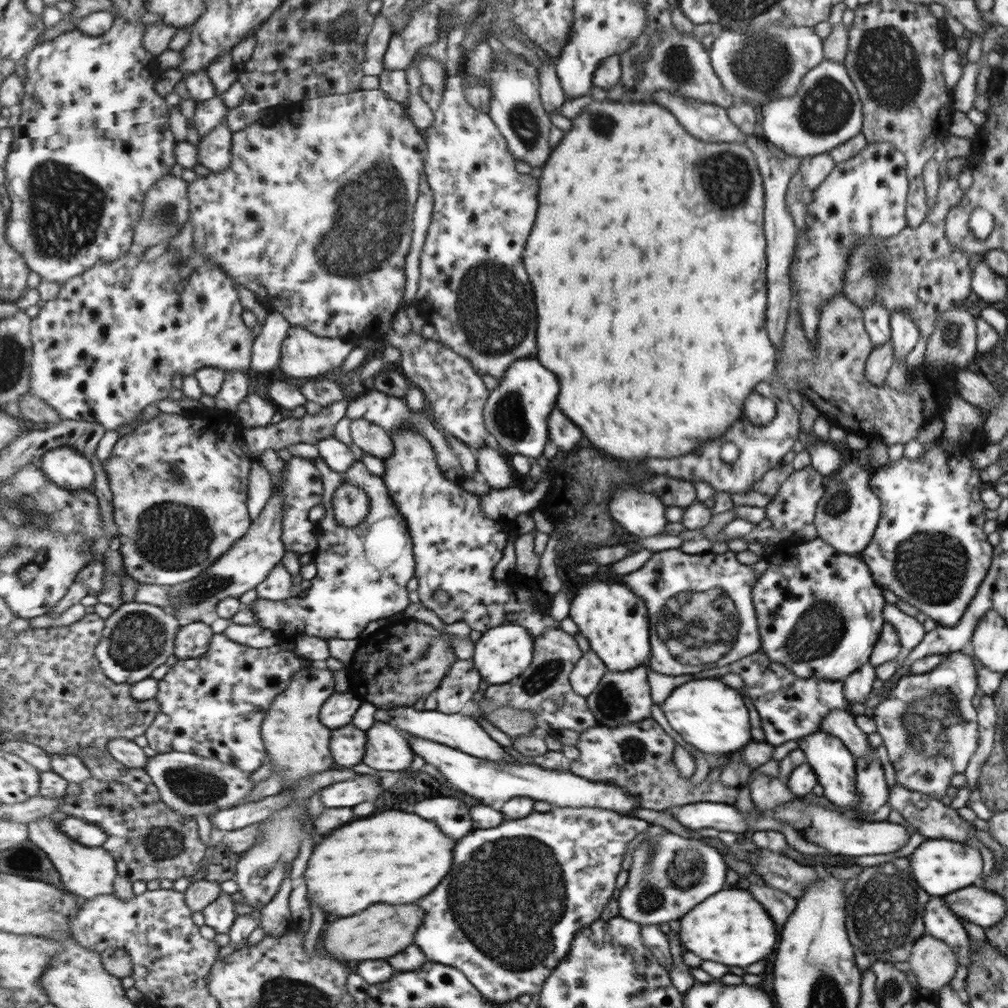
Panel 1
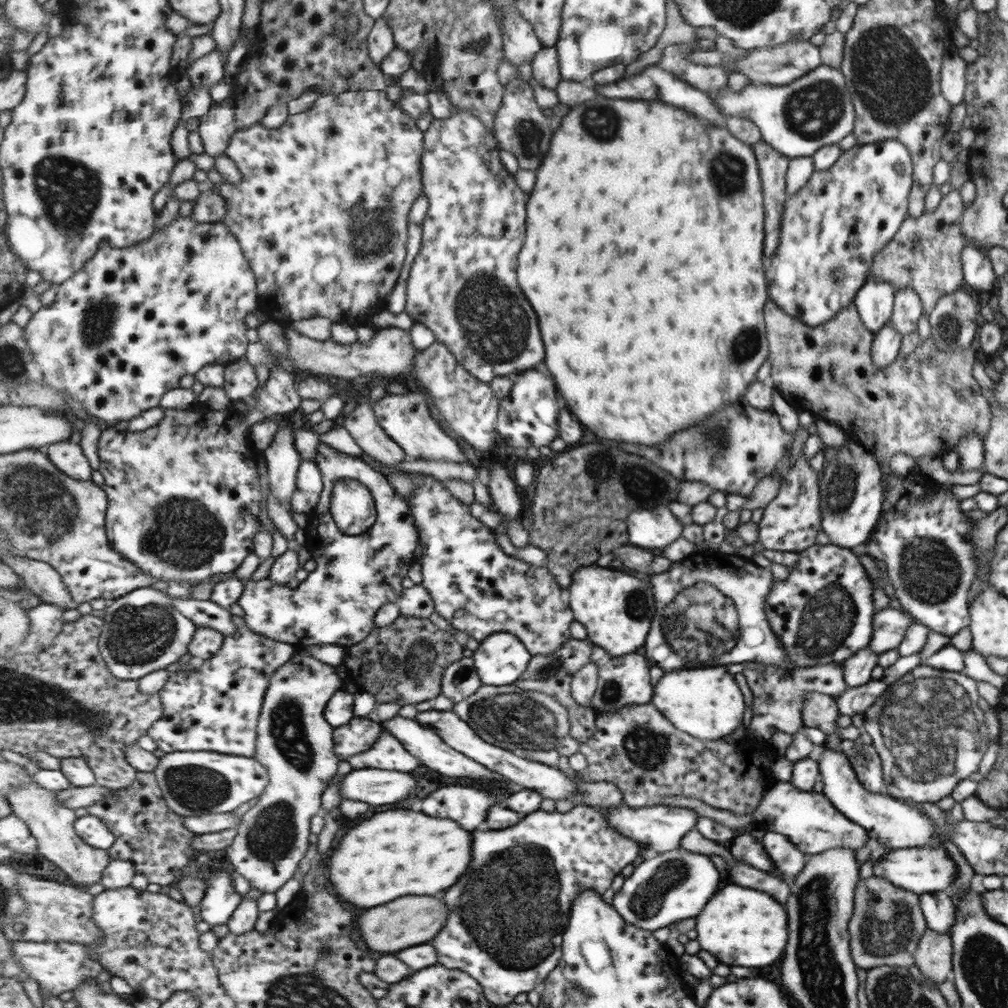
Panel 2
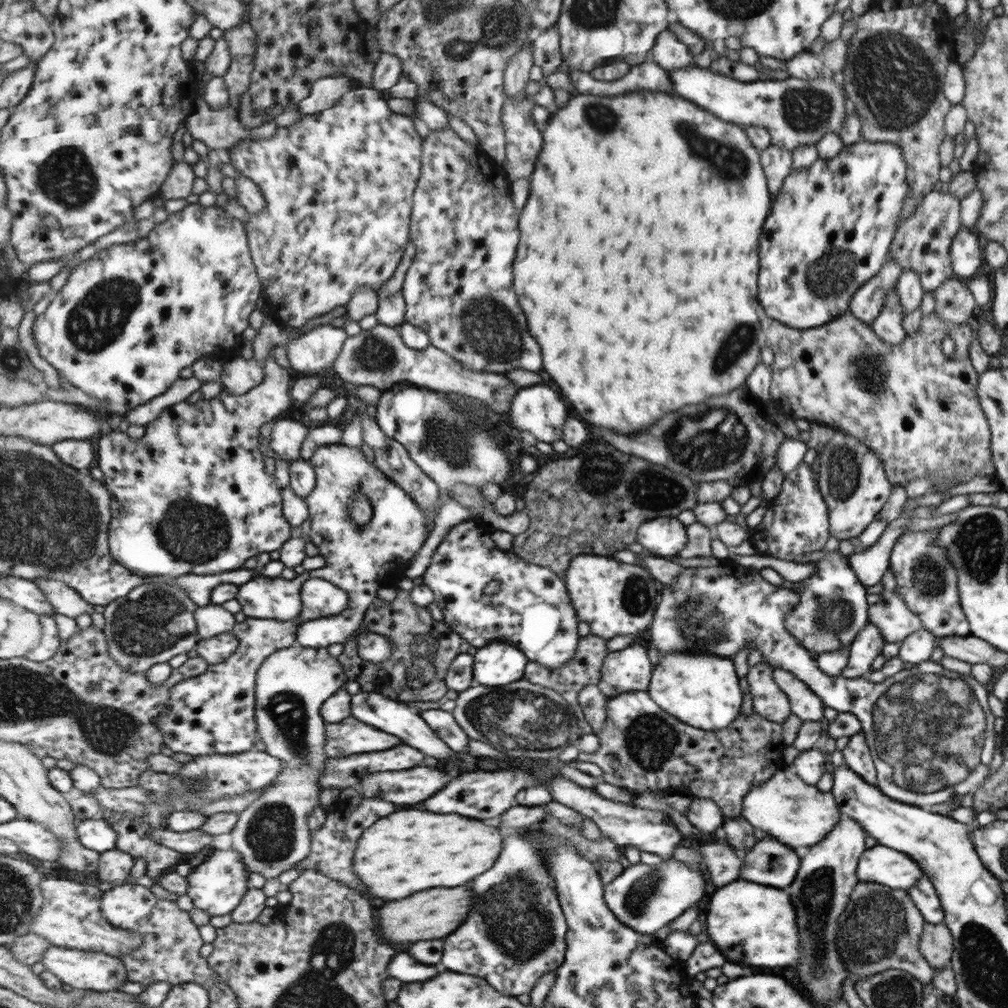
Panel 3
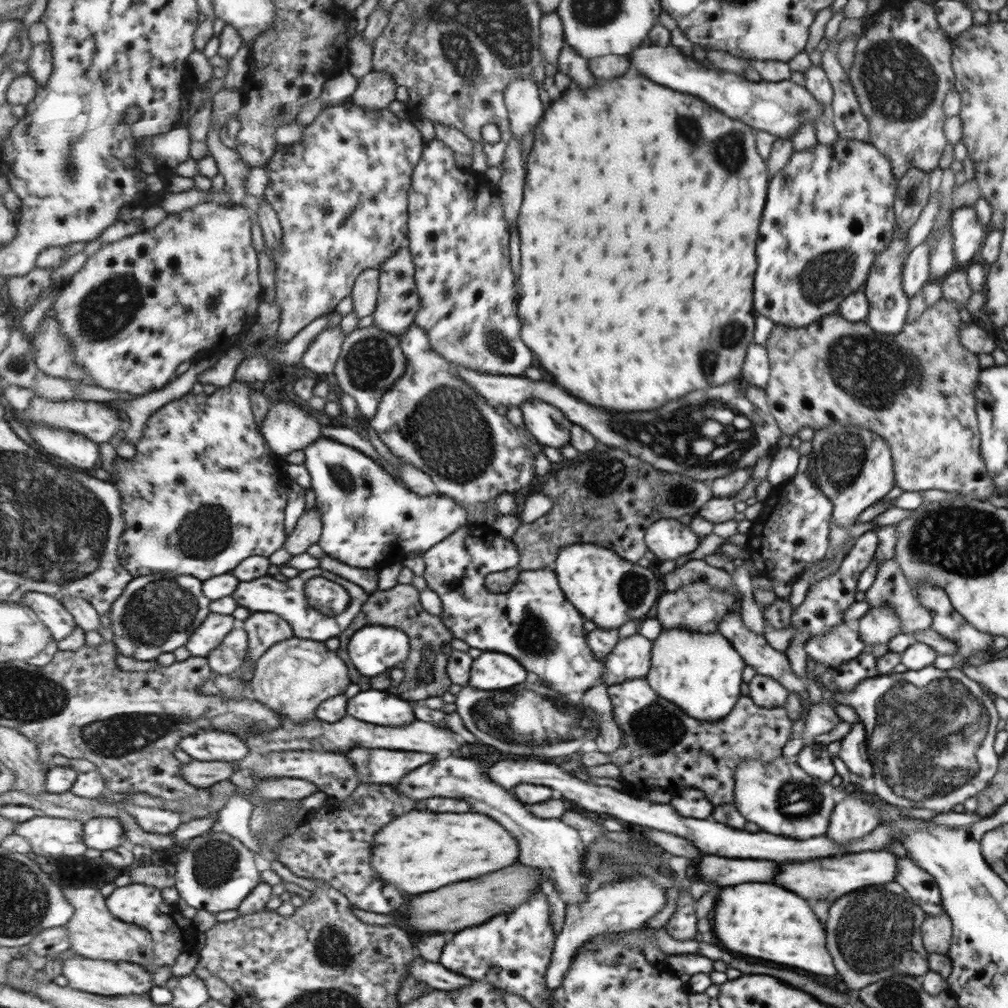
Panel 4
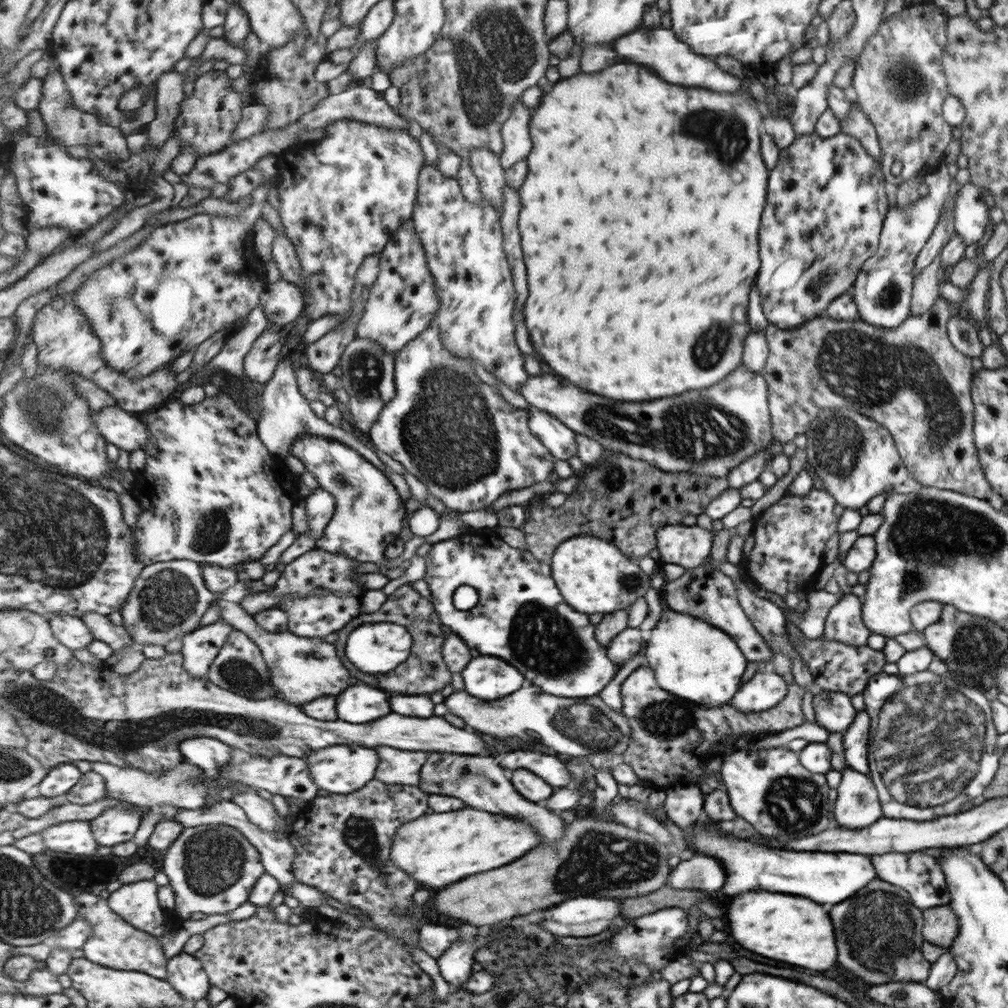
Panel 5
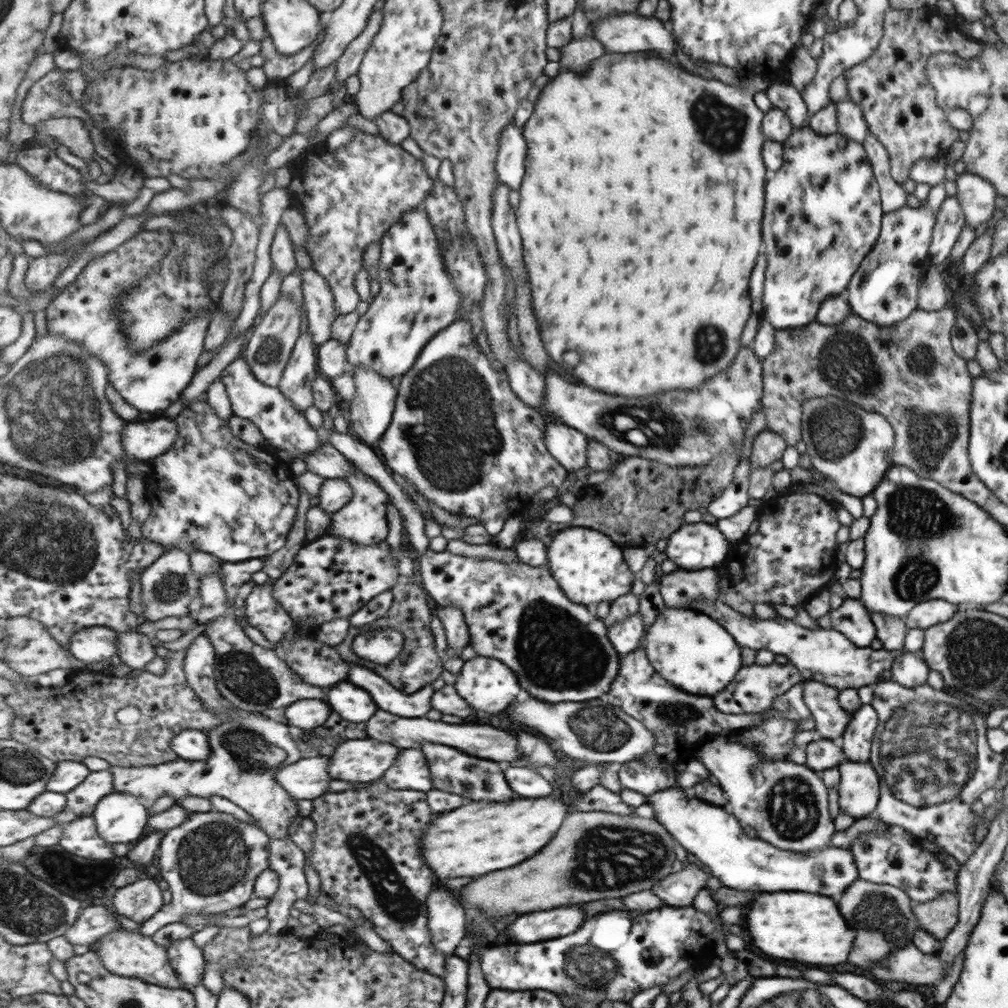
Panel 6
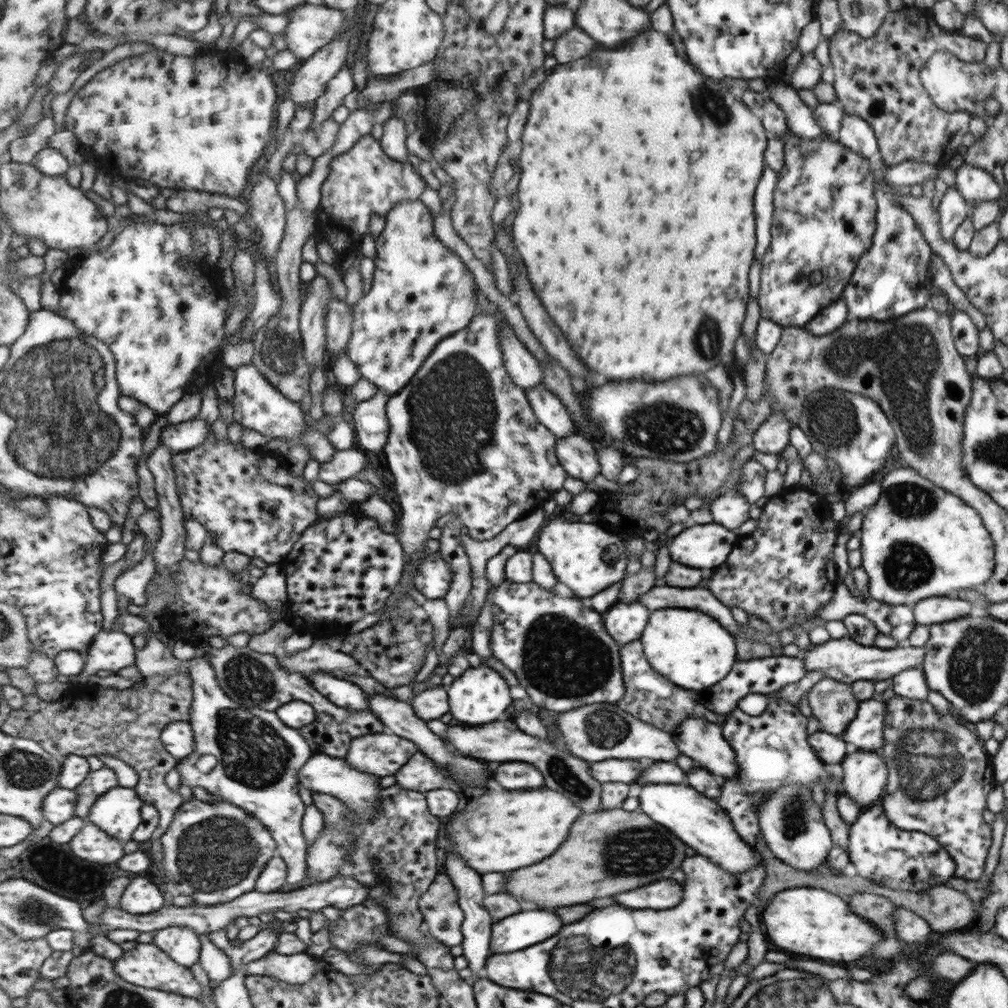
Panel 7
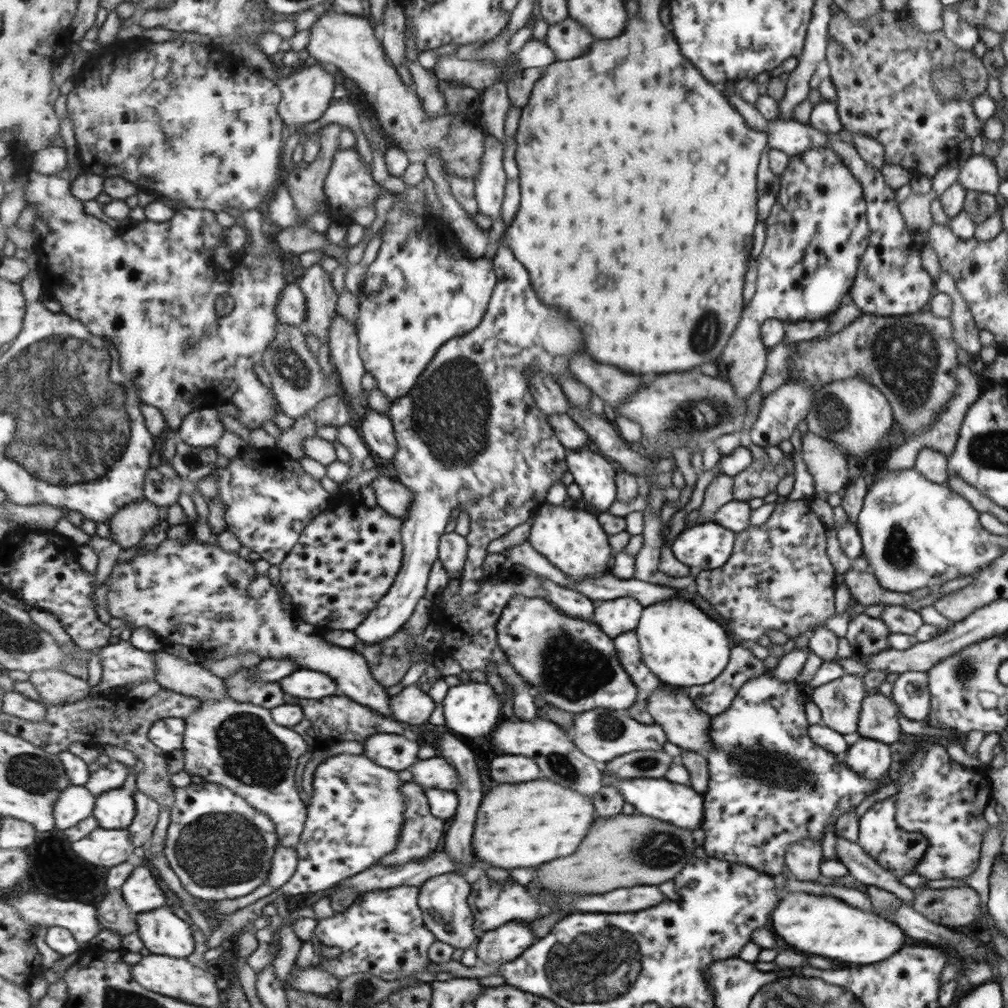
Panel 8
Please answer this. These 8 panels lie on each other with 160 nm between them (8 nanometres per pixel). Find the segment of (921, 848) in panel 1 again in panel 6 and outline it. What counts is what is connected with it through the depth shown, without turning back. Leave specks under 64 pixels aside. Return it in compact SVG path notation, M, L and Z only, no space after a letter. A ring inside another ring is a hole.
M677 786L649 795L646 803L654 810L655 820L663 824L687 853L709 868L721 887L749 892L797 890L833 896L859 879L854 856L848 849L825 847L817 852L783 852L761 839L747 837L728 809L707 804Z

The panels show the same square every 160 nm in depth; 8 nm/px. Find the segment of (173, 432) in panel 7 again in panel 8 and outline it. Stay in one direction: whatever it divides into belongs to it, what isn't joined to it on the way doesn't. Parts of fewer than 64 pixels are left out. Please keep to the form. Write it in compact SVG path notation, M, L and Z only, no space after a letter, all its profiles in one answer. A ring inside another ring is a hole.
M211 406L191 412L183 419L177 431L179 439L183 442L191 446L209 448L221 440L225 426L219 419L219 411Z

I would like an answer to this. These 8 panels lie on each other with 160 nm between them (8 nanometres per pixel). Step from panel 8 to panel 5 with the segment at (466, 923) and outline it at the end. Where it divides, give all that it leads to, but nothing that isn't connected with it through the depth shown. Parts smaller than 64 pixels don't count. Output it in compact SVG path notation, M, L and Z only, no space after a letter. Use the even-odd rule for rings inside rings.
M425 923L418 932L420 948L438 960L459 939L459 930L435 923Z

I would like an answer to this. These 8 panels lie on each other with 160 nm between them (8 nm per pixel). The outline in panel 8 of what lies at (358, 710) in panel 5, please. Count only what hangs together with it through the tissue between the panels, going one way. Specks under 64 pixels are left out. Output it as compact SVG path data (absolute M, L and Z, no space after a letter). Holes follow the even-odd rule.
M298 670L295 674L280 680L285 692L301 698L325 698L325 696L343 695L340 686L332 676L316 670Z

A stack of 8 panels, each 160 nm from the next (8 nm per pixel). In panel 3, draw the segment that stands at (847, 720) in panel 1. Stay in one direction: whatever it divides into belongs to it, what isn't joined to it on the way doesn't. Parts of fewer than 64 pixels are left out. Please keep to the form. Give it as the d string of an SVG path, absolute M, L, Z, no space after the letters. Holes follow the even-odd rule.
M772 667L772 677L776 686L787 695L790 713L801 722L819 721L824 712L822 700L798 677L782 668Z

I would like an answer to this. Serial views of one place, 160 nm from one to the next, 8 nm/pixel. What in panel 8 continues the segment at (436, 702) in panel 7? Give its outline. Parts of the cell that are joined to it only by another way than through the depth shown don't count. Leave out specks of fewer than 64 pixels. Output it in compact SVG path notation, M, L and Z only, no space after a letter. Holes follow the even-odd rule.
M420 679L392 697L393 718L401 724L420 729L428 725L431 714L435 712L437 702L425 692L423 682L424 679Z

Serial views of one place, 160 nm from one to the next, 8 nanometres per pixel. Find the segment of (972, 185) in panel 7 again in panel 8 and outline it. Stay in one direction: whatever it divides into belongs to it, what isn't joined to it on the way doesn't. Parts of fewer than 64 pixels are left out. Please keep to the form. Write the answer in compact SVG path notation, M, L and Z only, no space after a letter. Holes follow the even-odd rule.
M981 153L971 155L964 164L961 164L956 178L966 191L994 195L999 186L993 161Z

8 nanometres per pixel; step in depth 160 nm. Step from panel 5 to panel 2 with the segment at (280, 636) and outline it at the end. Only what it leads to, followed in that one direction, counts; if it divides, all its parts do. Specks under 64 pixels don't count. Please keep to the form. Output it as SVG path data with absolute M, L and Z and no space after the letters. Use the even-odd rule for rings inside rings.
M300 648L294 658L276 672L271 679L270 690L266 692L258 724L256 758L268 769L270 784L260 801L242 816L242 823L237 826L239 834L226 850L226 858L233 864L235 874L244 876L261 893L277 892L285 882L294 878L299 862L312 847L309 840L311 818L322 813L322 795L339 772L341 758L334 752L335 728L324 718L329 701L344 683L338 673L338 668L317 660L305 648Z

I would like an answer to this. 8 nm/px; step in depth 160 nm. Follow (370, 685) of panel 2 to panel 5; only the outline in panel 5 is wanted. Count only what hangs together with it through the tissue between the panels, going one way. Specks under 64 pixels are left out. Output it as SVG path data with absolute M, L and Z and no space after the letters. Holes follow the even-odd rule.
M407 583L401 585L399 590L394 591L387 604L393 606L391 608L391 618L395 616L395 610L397 610L397 622L402 622L401 626L405 626L414 638L412 656L395 670L385 674L377 674L377 676L365 674L346 656L345 647L350 634L361 625L373 622L373 614L361 613L359 618L354 618L345 628L341 628L339 632L333 632L329 636L324 636L323 640L333 644L336 656L339 656L341 662L350 669L352 676L361 680L360 683L365 682L365 684L371 684L373 688L383 688L383 690L395 692L395 694L423 694L431 696L431 694L443 690L447 684L451 684L451 669L447 666L443 656L443 645L446 643L447 634L441 628L442 619L436 611L432 599L421 596L413 586Z

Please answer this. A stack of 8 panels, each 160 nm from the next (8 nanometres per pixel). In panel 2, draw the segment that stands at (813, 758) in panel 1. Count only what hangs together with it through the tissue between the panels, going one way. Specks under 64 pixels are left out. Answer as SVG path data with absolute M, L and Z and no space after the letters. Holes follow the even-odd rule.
M825 747L821 757L816 761L819 771L819 781L823 785L823 796L827 797L832 805L849 820L861 825L868 832L872 843L887 845L891 849L899 848L937 848L942 845L942 838L934 832L934 824L924 810L912 808L905 801L893 799L877 793L871 793L855 778L852 766L839 750Z

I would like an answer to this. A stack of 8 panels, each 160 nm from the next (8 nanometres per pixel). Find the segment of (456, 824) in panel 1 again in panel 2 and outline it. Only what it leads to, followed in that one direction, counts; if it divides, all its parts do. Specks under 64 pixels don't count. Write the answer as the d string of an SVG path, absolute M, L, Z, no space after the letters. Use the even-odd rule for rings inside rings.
M445 786L425 798L423 812L429 816L453 818L473 832L485 822L489 808L497 804L497 796L499 794L491 790L475 786Z

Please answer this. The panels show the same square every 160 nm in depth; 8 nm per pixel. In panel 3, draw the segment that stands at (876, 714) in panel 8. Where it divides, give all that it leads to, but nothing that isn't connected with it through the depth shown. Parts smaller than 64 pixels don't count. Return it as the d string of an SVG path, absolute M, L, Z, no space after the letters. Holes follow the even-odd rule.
M855 734L848 737L845 748L840 752L845 766L855 771L867 784L875 785L875 768L871 764L871 756L869 756L869 750L867 750L863 736Z

